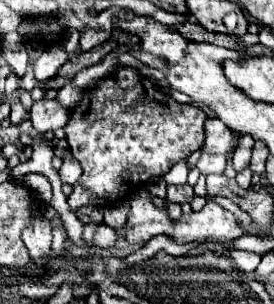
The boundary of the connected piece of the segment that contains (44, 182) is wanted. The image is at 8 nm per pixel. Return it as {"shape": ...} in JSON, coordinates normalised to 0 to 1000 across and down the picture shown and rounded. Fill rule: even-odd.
{"shape":[[[99,572],[91,579],[91,592],[106,599],[106,612],[113,612],[113,625],[157,658],[157,664],[179,664],[186,658],[186,605],[179,605],[179,592],[157,579],[157,572]]]}

